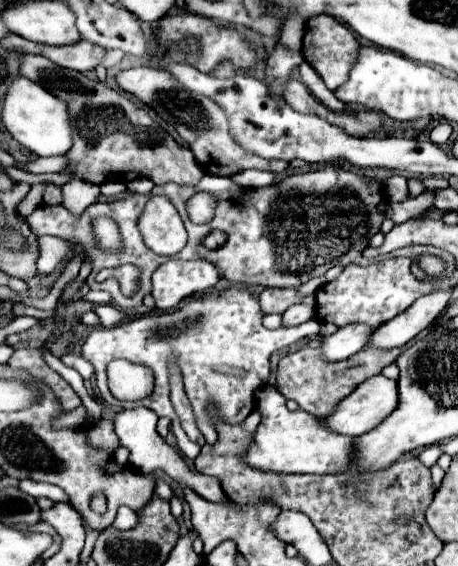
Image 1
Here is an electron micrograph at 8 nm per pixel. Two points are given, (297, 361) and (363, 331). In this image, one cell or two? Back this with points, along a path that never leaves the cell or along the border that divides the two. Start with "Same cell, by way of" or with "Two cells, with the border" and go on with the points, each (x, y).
Two cells, with the border (317, 346), (321, 357), (328, 362), (347, 360), (367, 347)

